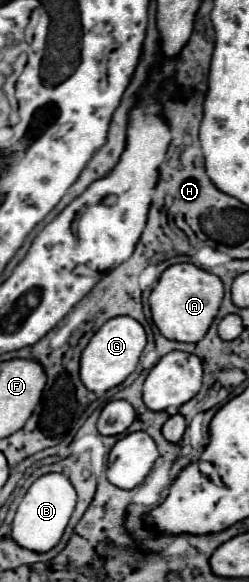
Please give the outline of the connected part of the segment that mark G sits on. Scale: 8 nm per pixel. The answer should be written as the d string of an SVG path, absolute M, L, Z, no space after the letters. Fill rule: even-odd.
M130 316L110 318L88 342L80 358L80 378L84 386L96 394L104 394L106 390L122 384L136 368L138 358L146 346L144 328Z

